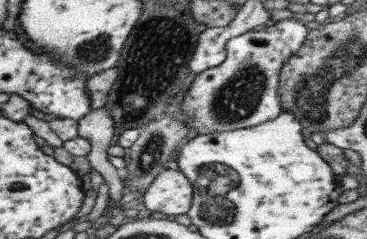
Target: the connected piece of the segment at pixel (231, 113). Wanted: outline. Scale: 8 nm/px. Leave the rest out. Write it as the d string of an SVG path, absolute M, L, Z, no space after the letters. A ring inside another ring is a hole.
M302 17L280 19L280 22L267 26L262 31L248 31L243 35L231 38L226 45L227 57L219 67L212 67L206 72L196 75L192 87L186 92L182 113L190 117L187 127L196 129L199 134L234 131L247 127L254 127L262 122L272 120L282 112L281 96L279 95L280 73L284 65L290 61L304 44L307 29Z

